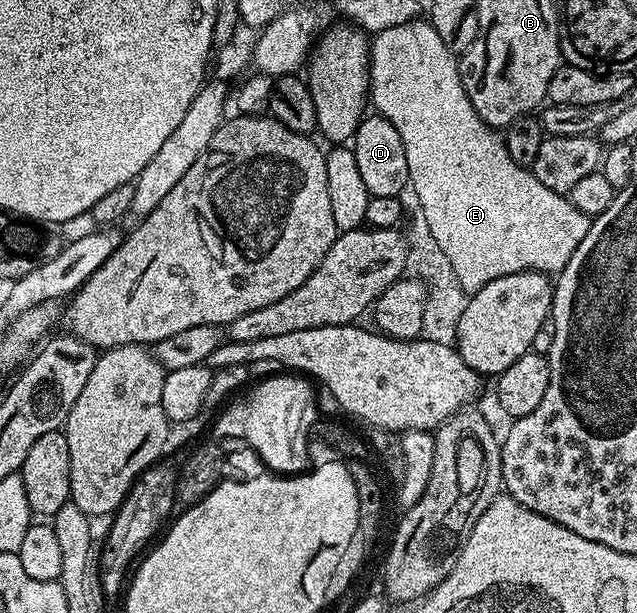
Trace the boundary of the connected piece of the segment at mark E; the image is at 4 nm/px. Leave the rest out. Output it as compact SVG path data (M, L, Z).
M421 18L413 19L409 24L394 26L372 37L369 46L369 95L372 107L377 107L374 108L376 115L387 118L387 122L391 122L391 126L395 126L395 130L399 130L399 138L403 138L403 150L407 150L407 170L409 171L411 192L417 195L416 207L423 217L427 218L428 229L431 230L432 237L439 242L440 249L447 254L454 275L465 292L468 294L478 292L487 282L495 282L495 278L503 278L507 274L530 270L556 274L565 269L571 254L575 254L579 242L583 242L583 238L587 234L591 223L590 217L583 215L569 200L568 195L555 190L547 190L547 186L543 186L543 182L539 182L539 178L535 178L532 170L519 166L515 162L515 158L511 158L511 154L507 154L504 139L492 126L483 122L483 118L479 118L479 114L475 114L475 106L471 106L471 102L463 90L458 57L450 48L443 46L443 38L439 38L439 34L435 34L432 24Z

